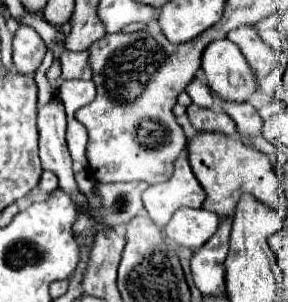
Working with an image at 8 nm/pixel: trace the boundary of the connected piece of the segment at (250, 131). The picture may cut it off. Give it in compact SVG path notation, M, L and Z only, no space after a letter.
M217 98L217 100L219 100L221 110L227 112L235 120L235 124L241 132L241 140L245 144L249 144L247 136L261 134L261 116L249 102L229 102L229 100L221 100L221 98Z

